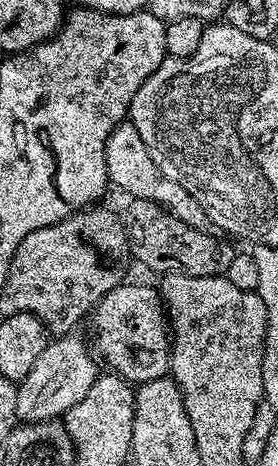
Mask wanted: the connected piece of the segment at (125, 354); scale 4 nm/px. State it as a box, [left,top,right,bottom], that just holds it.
[93,284,171,384]

